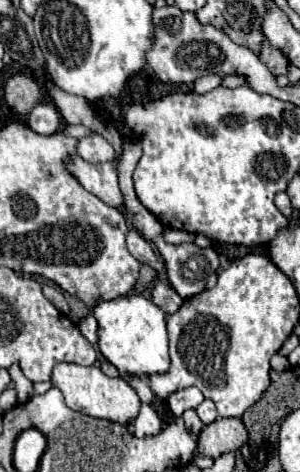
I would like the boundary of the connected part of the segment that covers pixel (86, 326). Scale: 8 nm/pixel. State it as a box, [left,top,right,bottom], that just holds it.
[77,313,97,343]

